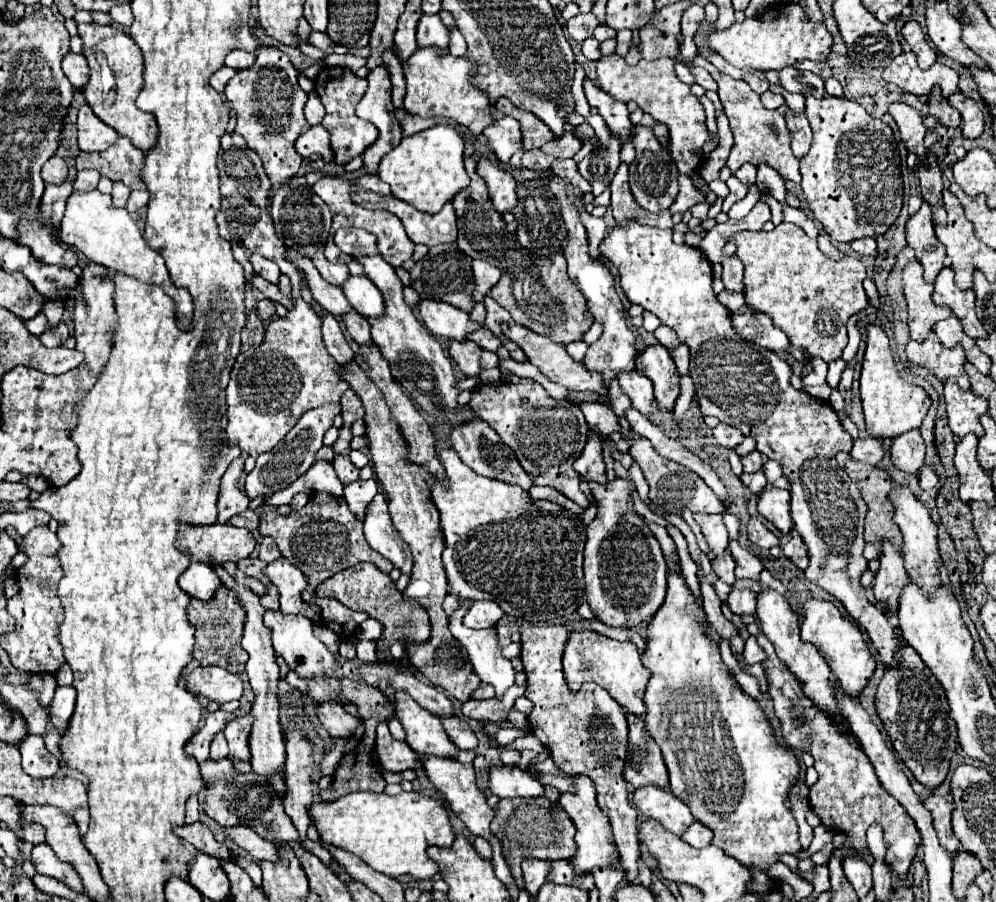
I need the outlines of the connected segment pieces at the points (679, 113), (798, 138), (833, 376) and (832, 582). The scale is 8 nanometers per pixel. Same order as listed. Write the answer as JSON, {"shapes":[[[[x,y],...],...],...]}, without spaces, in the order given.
{"shapes":[[[[620,55],[602,57],[598,61],[598,85],[608,95],[618,101],[636,101],[644,113],[650,113],[656,121],[662,121],[670,129],[670,155],[678,165],[678,171],[692,181],[698,179],[698,167],[702,165],[704,153],[702,145],[708,141],[708,131],[704,125],[704,107],[700,99],[690,91],[690,85],[682,83],[674,71],[676,59],[662,57],[656,61],[640,61],[638,65],[628,65]]],[[[786,113],[786,123],[792,133],[792,151],[794,151],[794,155],[798,155],[798,159],[802,159],[812,145],[812,131],[810,131],[808,119],[806,119],[806,115]]],[[[836,359],[836,361],[828,363],[828,379],[826,379],[826,383],[828,383],[830,387],[838,387],[840,375],[842,375],[844,369],[846,369],[846,361],[844,361],[844,359]]],[[[628,221],[622,227],[616,227],[600,245],[602,255],[618,267],[620,273],[620,287],[632,305],[640,305],[646,311],[652,311],[662,323],[672,327],[678,333],[678,339],[690,347],[690,375],[696,385],[696,397],[700,403],[702,415],[714,415],[720,423],[732,425],[742,431],[742,435],[752,435],[756,439],[756,447],[768,459],[774,459],[782,465],[782,473],[790,483],[792,495],[792,519],[794,529],[822,529],[822,533],[838,533],[838,557],[828,555],[822,559],[826,567],[820,569],[816,559],[810,561],[808,569],[804,571],[806,579],[822,585],[828,593],[838,597],[838,601],[846,607],[848,615],[866,629],[872,645],[878,649],[882,663],[888,669],[898,667],[898,651],[904,647],[904,639],[894,633],[894,627],[888,623],[886,615],[870,605],[866,599],[866,589],[860,587],[860,577],[868,567],[868,561],[862,557],[864,549],[864,517],[866,517],[866,503],[860,495],[860,489],[852,479],[838,467],[836,453],[852,449],[852,437],[844,431],[836,411],[830,407],[828,401],[816,399],[804,391],[798,391],[790,385],[792,369],[790,365],[776,355],[774,351],[750,347],[750,343],[740,341],[740,335],[732,329],[730,311],[718,303],[712,291],[712,263],[706,255],[690,245],[676,245],[672,243],[672,229],[654,229],[640,225],[636,221]]]]}

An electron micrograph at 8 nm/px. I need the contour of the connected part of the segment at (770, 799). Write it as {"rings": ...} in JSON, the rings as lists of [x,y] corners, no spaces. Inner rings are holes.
{"rings":[[[668,571],[666,599],[648,623],[648,645],[642,653],[642,663],[652,673],[644,697],[648,707],[646,729],[662,749],[670,773],[670,791],[690,807],[696,821],[714,831],[712,845],[746,867],[754,865],[758,871],[768,871],[782,855],[800,855],[798,823],[784,807],[790,777],[798,777],[800,763],[794,751],[778,745],[762,707],[740,689],[720,657],[718,643],[708,637],[706,629],[706,613],[686,585],[682,571]]]}

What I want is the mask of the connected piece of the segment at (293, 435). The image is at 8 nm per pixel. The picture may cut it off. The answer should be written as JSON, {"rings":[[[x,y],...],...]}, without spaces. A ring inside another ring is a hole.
{"rings":[[[328,403],[326,407],[306,411],[306,415],[302,415],[302,419],[296,423],[296,427],[290,429],[288,435],[272,451],[262,453],[256,459],[256,467],[246,475],[246,495],[250,499],[256,499],[256,497],[268,499],[276,491],[280,491],[280,489],[288,487],[290,483],[294,483],[300,475],[304,475],[312,467],[314,457],[316,457],[318,449],[322,447],[324,433],[334,425],[334,417],[338,413],[340,413],[338,403]]]}

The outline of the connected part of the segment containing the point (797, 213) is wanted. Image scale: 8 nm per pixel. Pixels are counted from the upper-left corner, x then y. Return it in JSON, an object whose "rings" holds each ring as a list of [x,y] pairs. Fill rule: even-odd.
{"rings":[[[784,205],[782,209],[784,209],[784,221],[790,221],[790,223],[802,227],[802,229],[804,229],[810,237],[814,237],[814,239],[820,235],[818,225],[816,225],[802,209],[794,209],[794,207],[790,207],[790,205]]]}

